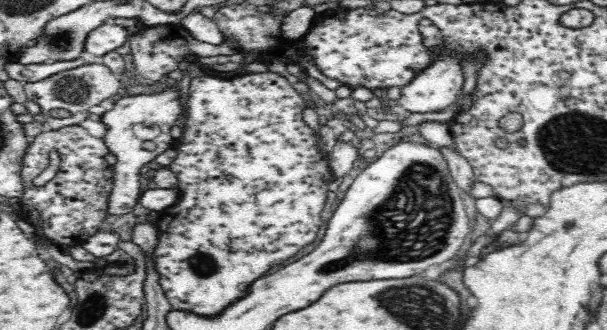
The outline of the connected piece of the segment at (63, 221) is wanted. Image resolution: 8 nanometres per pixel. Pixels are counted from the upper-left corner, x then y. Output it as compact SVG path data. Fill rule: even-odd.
M81 125L45 130L32 139L22 157L20 173L24 189L20 202L25 218L33 224L33 234L56 245L74 247L101 228L103 221L109 219L106 209L114 183L114 170L104 160L108 151L104 139L92 136ZM50 149L58 149L61 167L52 181L36 187L32 181L49 166Z

